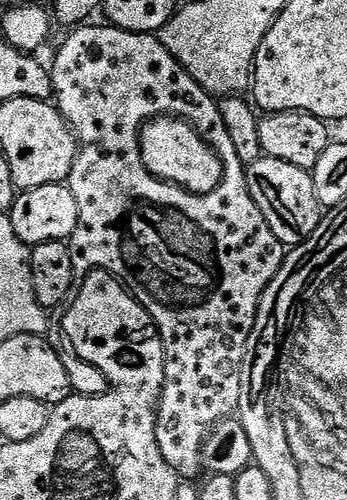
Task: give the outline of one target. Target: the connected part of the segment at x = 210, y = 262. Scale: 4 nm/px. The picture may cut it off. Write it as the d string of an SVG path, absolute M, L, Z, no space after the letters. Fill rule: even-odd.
M77 26L73 32L61 44L57 57L51 63L53 73L53 96L55 107L61 112L61 117L69 123L77 137L77 157L71 166L71 174L68 178L71 194L75 194L75 206L79 206L79 222L75 226L72 236L67 243L71 250L71 266L78 277L85 277L93 268L101 268L117 277L129 293L134 296L150 312L151 318L157 324L161 332L162 342L165 344L165 386L161 392L160 403L157 405L157 441L159 450L163 450L163 458L167 458L167 466L175 470L178 477L197 478L202 475L201 448L205 445L205 437L209 435L209 429L221 420L228 420L241 407L241 367L245 361L245 347L251 338L251 330L255 326L257 311L261 305L263 294L267 286L279 274L287 255L286 245L275 238L267 218L263 218L263 210L255 206L255 198L251 198L251 190L247 186L245 177L246 164L239 158L235 145L231 143L231 134L223 122L218 101L210 93L206 92L195 78L186 71L184 66L168 52L156 35L143 32L128 32L122 28L104 26L105 28L89 28L90 26ZM158 117L184 118L193 126L214 149L218 158L222 160L222 180L217 189L211 190L205 195L197 195L189 192L178 184L169 183L168 180L159 180L148 172L147 166L141 157L140 136L143 122L155 120Z

